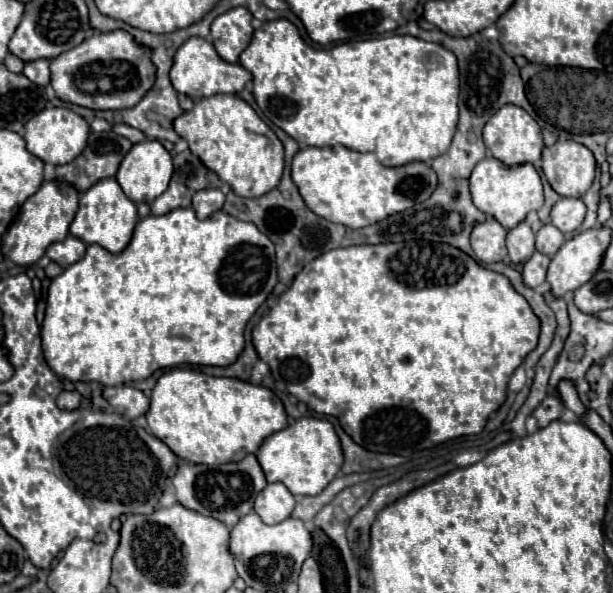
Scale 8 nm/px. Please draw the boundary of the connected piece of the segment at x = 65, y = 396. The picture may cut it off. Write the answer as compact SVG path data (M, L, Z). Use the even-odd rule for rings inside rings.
M62 391L62 393L58 395L56 403L58 403L58 407L60 407L60 409L74 411L74 409L78 409L78 407L80 407L82 397L80 397L80 393L78 393L78 391Z

